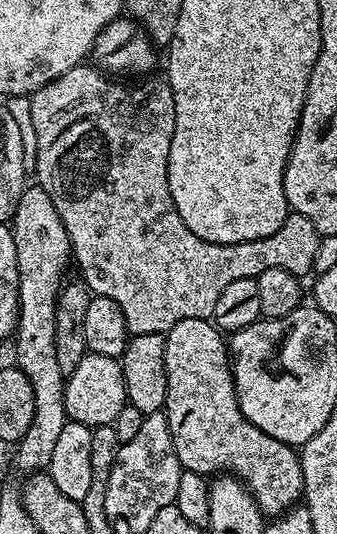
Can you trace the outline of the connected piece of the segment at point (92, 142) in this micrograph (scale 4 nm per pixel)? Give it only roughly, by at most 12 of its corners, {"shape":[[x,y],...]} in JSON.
{"shape":[[84,62],[30,95],[33,176],[131,336],[313,269],[291,212],[205,242],[169,194],[166,79]]}

